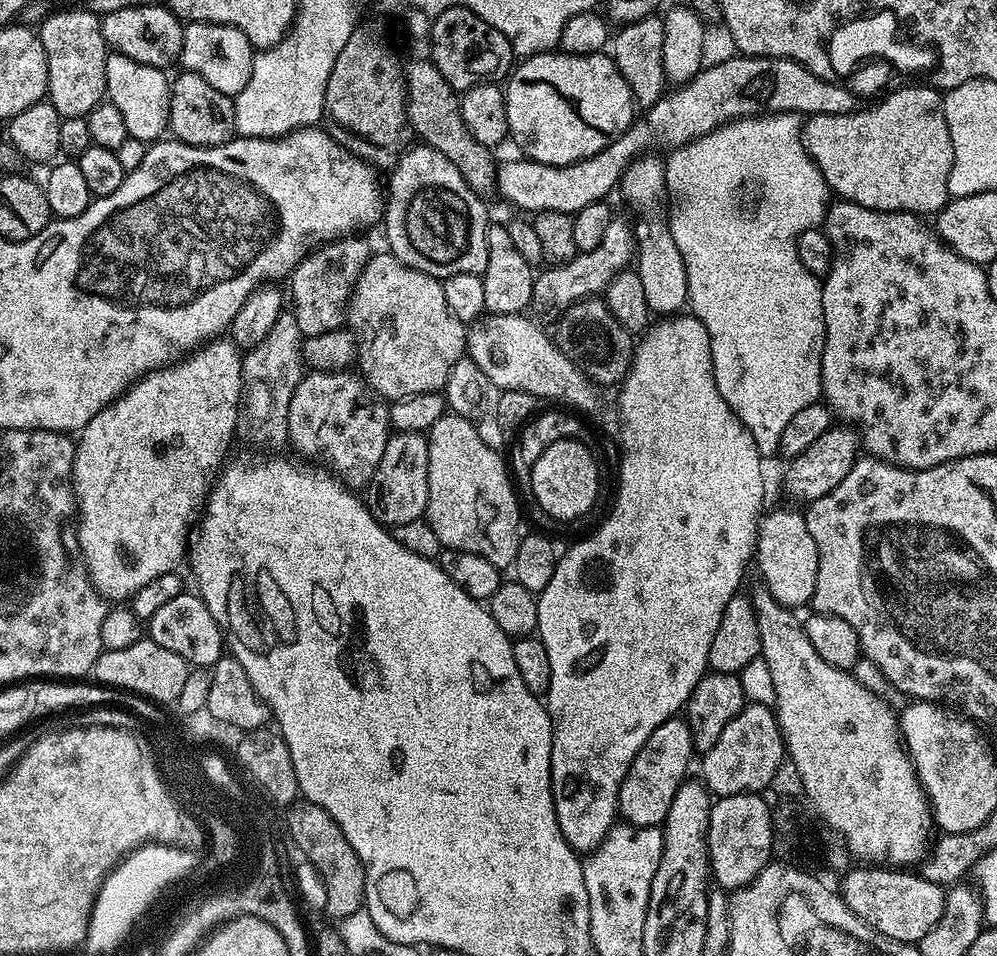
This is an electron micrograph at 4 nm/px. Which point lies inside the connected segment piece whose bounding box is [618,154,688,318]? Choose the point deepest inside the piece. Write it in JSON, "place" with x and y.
{"place":[663,274]}

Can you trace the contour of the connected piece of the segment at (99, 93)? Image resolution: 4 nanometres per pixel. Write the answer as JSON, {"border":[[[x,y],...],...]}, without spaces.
{"border":[[[80,8],[56,12],[53,16],[45,15],[38,24],[38,35],[46,50],[48,67],[46,100],[54,106],[54,110],[58,110],[62,118],[87,117],[88,112],[105,99],[108,90],[106,62],[110,49],[102,38],[101,17]]]}

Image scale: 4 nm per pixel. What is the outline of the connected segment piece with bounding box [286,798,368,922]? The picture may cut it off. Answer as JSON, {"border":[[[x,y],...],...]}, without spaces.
{"border":[[[303,798],[287,805],[286,812],[288,812],[286,832],[291,843],[293,845],[296,843],[300,847],[302,854],[300,856],[314,866],[325,884],[326,902],[323,911],[332,915],[333,921],[339,922],[365,907],[364,891],[368,876],[354,846],[350,846],[346,834],[342,834],[342,826],[338,826],[338,822],[334,822],[334,818],[330,818],[330,814],[322,810],[322,806]]]}

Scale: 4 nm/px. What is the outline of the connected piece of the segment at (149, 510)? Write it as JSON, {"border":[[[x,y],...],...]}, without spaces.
{"border":[[[212,338],[203,346],[188,352],[176,363],[165,364],[163,368],[153,368],[148,375],[141,376],[121,396],[107,404],[101,412],[94,414],[94,418],[90,418],[86,427],[80,429],[78,439],[75,441],[76,457],[72,463],[72,486],[76,489],[78,520],[79,516],[81,520],[80,548],[84,551],[85,558],[88,559],[86,567],[92,577],[92,584],[100,591],[101,596],[112,602],[127,601],[138,590],[142,590],[146,582],[154,582],[154,578],[173,571],[177,567],[175,564],[185,559],[186,549],[190,544],[190,533],[208,499],[214,473],[225,461],[226,455],[224,454],[228,450],[228,443],[231,442],[232,435],[238,432],[238,421],[242,416],[243,395],[244,362],[241,349],[231,339]]]}

